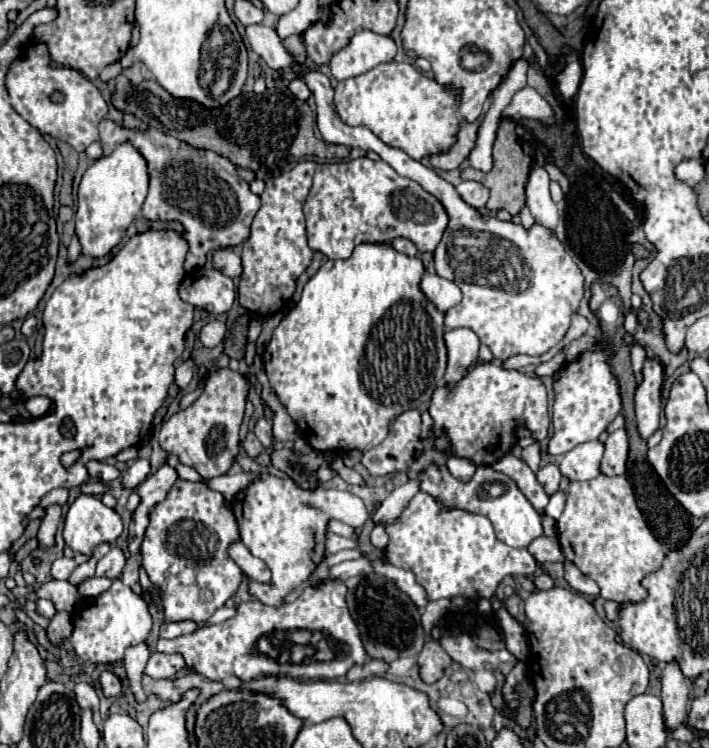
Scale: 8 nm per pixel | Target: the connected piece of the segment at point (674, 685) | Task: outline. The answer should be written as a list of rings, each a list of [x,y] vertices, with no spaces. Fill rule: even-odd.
[[[667,663],[661,675],[663,683],[663,717],[667,731],[675,731],[687,719],[687,705],[689,705],[689,687],[687,679],[681,675],[677,663]]]

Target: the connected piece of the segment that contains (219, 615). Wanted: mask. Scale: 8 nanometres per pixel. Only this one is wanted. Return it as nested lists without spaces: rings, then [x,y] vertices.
[[[231,605],[231,607],[221,607],[221,609],[217,609],[217,611],[213,613],[213,617],[207,621],[207,625],[213,625],[213,623],[221,623],[221,621],[225,621],[225,619],[233,617],[235,613],[237,613],[237,607],[235,607],[235,605]]]

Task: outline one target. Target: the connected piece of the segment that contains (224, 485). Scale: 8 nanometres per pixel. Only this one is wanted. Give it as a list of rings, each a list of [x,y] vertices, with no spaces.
[[[243,471],[243,473],[239,473],[239,475],[221,475],[221,477],[209,479],[207,485],[213,487],[213,491],[223,493],[223,497],[225,497],[227,501],[231,501],[239,491],[243,491],[247,485],[255,483],[257,479],[259,479],[257,473],[253,473],[253,471],[247,471],[247,473],[245,473],[245,471]]]

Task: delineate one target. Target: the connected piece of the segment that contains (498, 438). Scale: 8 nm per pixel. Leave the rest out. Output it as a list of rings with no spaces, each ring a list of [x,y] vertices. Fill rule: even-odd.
[[[483,363],[467,373],[455,389],[447,391],[439,387],[433,393],[429,407],[433,417],[431,437],[437,435],[437,427],[445,427],[453,435],[453,455],[471,459],[477,465],[493,465],[517,443],[515,423],[525,421],[537,441],[547,437],[547,389],[539,377],[527,377],[519,371],[507,371],[491,363]]]

